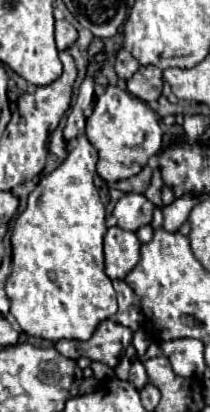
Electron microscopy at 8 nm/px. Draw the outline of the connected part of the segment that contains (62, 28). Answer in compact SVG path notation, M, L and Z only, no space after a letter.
M68 20L56 22L56 46L58 46L58 50L70 48L76 42L76 38L78 38L78 32Z

